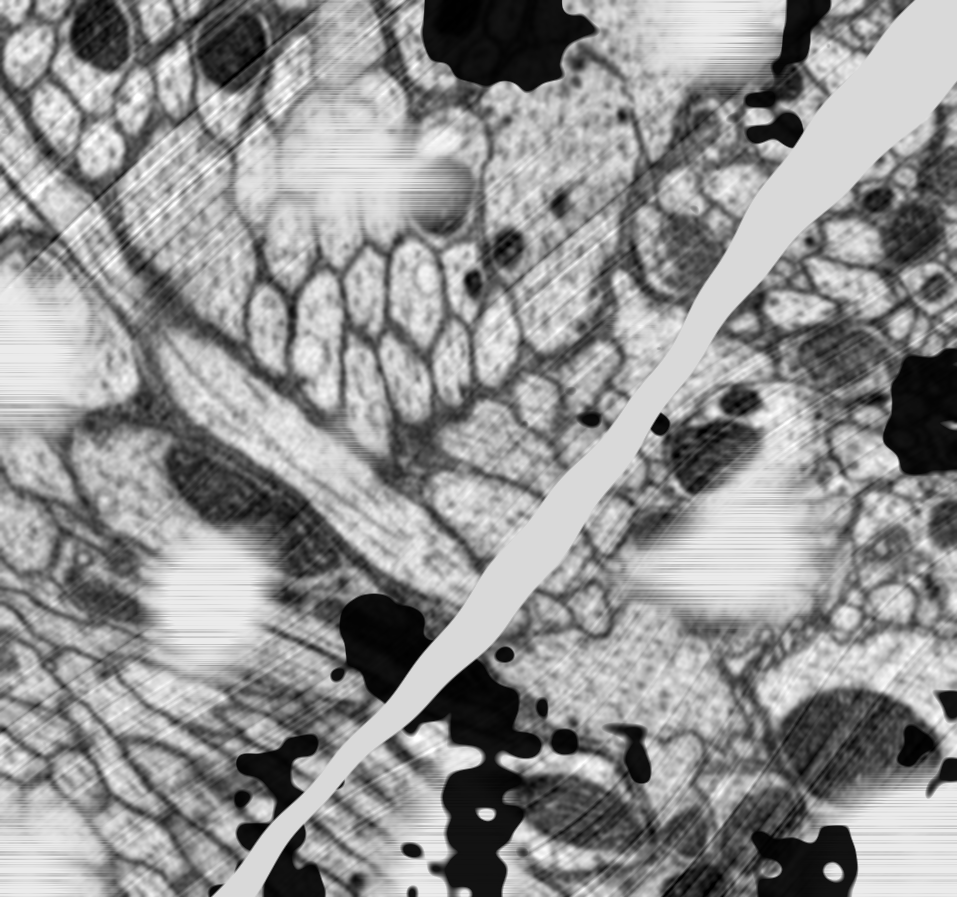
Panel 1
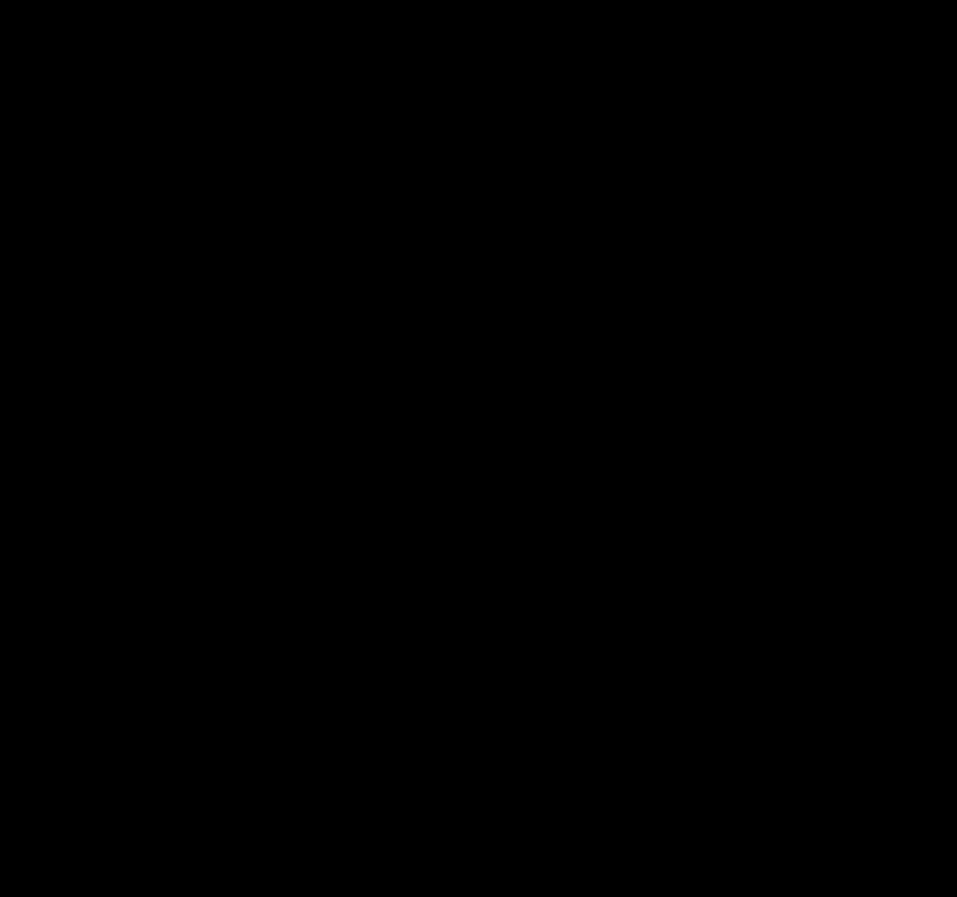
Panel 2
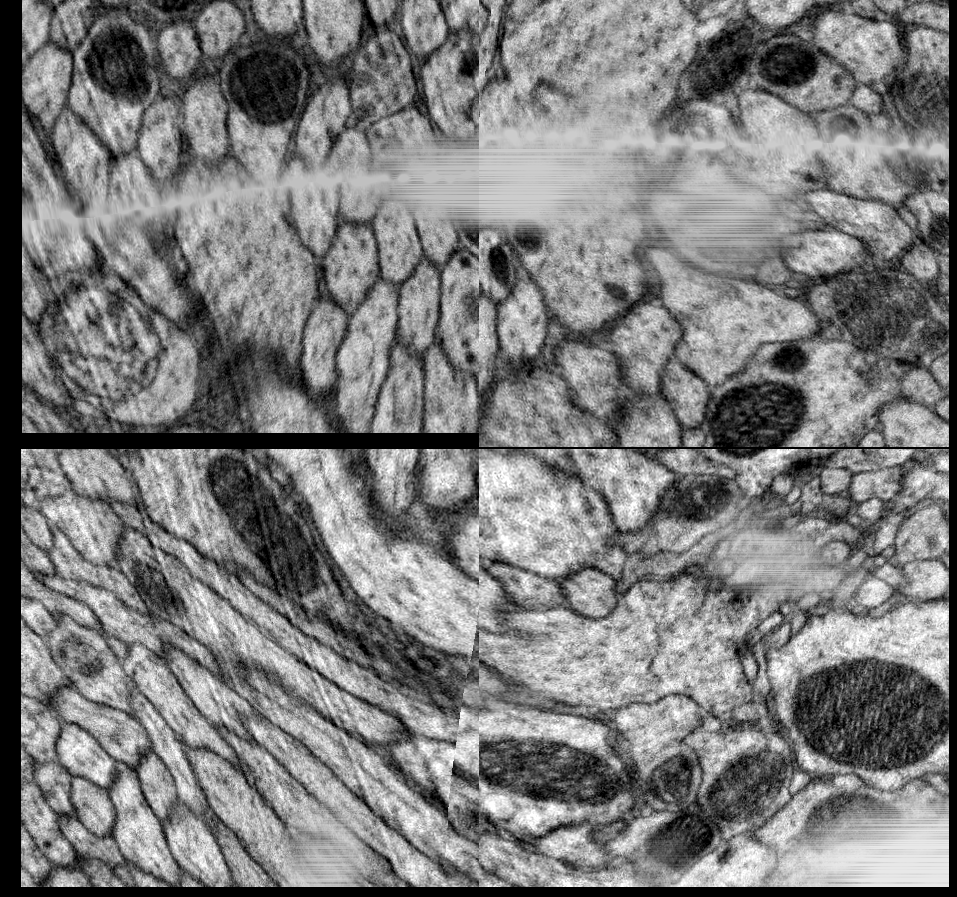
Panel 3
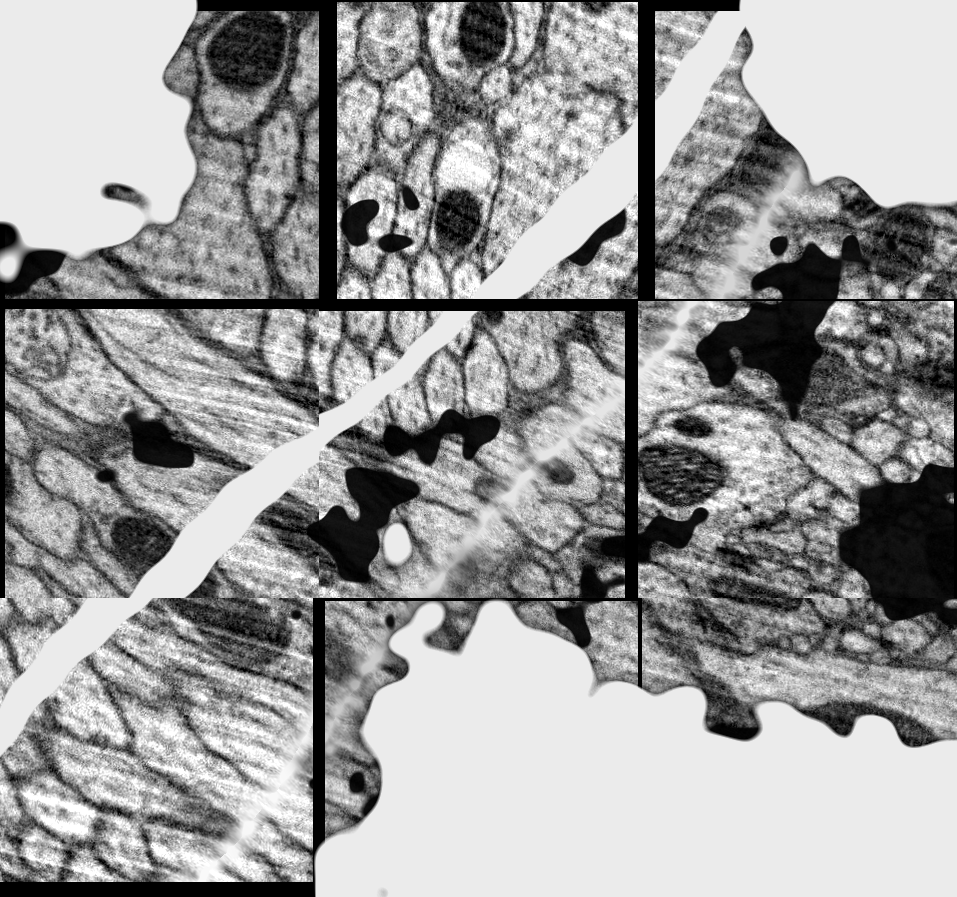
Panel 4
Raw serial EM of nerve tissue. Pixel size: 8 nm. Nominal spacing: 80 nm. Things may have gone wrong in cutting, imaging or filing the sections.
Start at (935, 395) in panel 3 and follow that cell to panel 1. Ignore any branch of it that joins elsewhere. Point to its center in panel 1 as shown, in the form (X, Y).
(869, 415)

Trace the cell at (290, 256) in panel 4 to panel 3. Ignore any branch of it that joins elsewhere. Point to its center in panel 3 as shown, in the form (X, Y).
(350, 264)

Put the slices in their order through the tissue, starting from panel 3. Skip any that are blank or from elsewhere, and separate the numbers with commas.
3, 1, 4

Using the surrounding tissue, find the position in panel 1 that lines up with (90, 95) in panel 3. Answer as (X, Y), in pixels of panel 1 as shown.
(69, 75)

